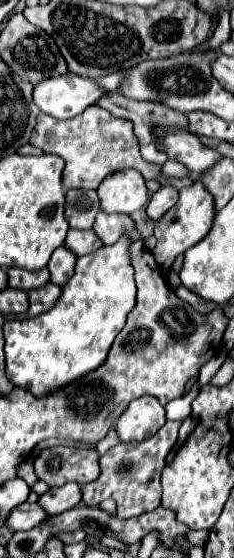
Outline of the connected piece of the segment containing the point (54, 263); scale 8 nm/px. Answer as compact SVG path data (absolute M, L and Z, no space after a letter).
M59 246L47 264L47 268L51 272L51 282L55 282L57 286L63 286L71 278L75 262L77 262L77 256L71 250L67 250L65 246Z

